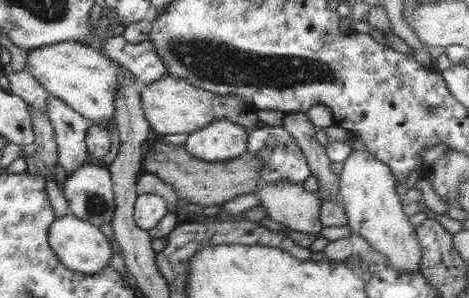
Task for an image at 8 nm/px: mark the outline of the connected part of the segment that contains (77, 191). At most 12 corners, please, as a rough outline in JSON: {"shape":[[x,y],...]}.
{"shape":[[92,161],[66,175],[68,214],[95,227],[115,204],[105,166]]}

